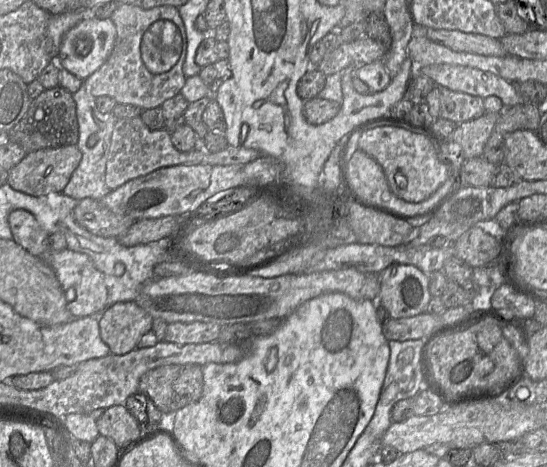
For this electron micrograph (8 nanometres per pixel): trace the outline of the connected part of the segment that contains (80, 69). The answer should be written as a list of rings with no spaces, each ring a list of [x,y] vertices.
[[[110,18],[83,20],[63,37],[53,60],[82,81],[98,70],[111,54],[116,27]]]

